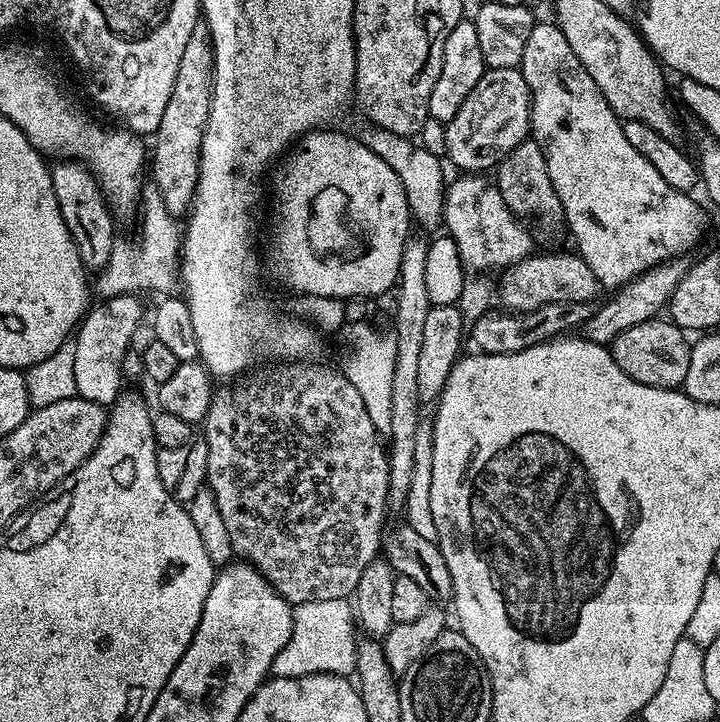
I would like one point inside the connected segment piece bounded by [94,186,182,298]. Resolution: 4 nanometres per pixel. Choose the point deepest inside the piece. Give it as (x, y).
(154, 264)

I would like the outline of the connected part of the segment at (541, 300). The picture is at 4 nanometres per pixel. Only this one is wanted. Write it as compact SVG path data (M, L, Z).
M579 254L572 256L528 256L503 269L498 280L498 304L509 312L529 312L550 302L595 301L598 281L594 270Z

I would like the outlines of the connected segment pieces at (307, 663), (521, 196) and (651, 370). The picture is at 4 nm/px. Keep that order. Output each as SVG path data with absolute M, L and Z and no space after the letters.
M347 599L343 600L315 600L295 605L292 610L292 633L290 642L278 650L278 658L272 663L272 676L282 678L298 678L319 672L329 672L335 676L351 677L356 671L356 646L358 643L358 621L354 615L354 608Z
M523 140L517 148L510 150L510 154L495 169L494 175L496 189L502 194L504 205L511 210L513 216L521 221L533 220L537 230L544 236L552 236L562 228L562 202L554 190L554 182L550 182L544 155L536 140Z
M653 318L638 326L630 326L620 335L614 345L614 355L620 371L630 374L643 385L655 388L679 389L686 378L692 353L689 341L684 341L685 333L671 322L659 324L659 319Z

